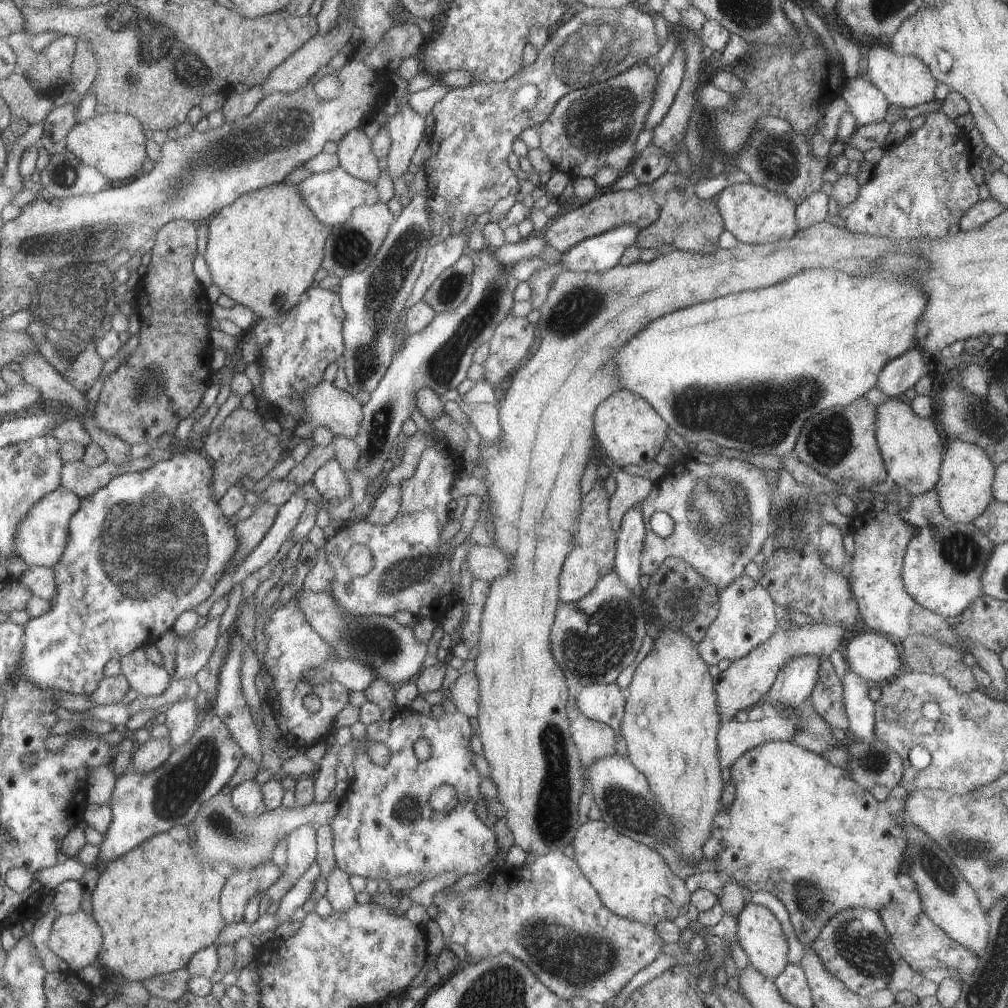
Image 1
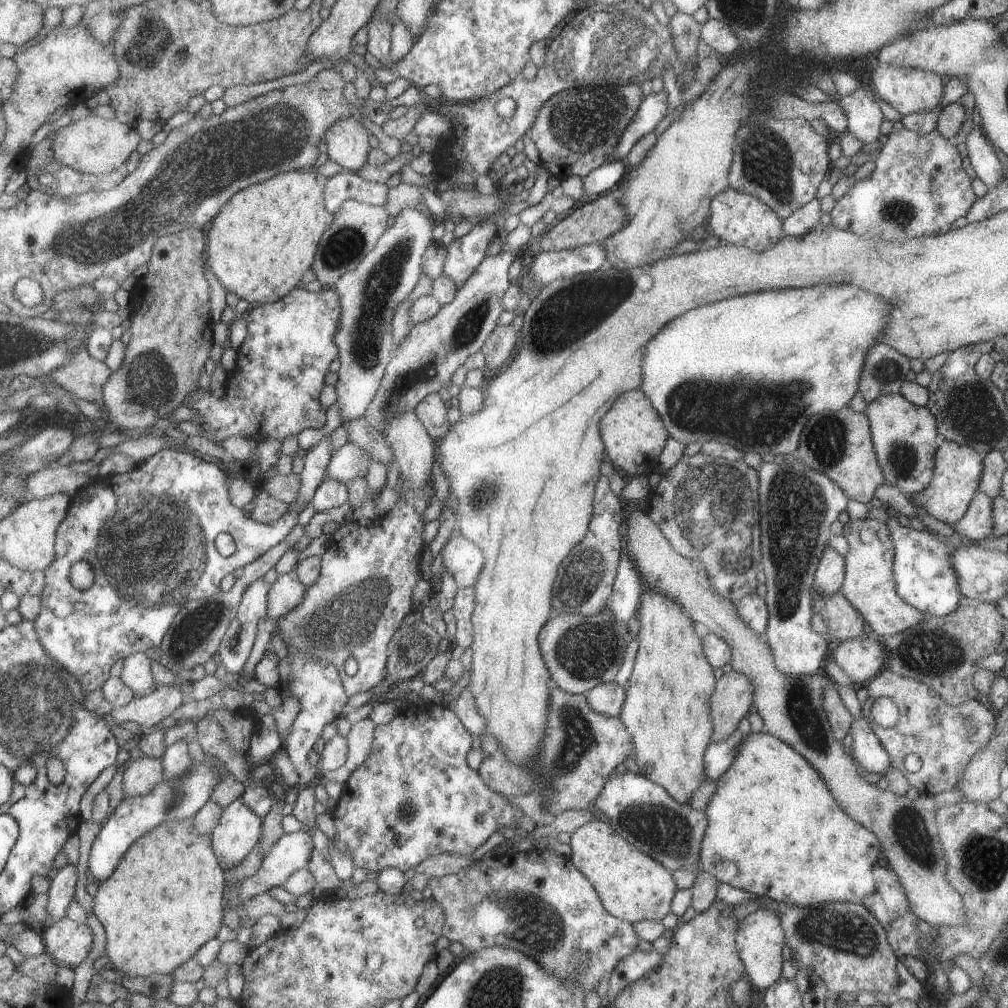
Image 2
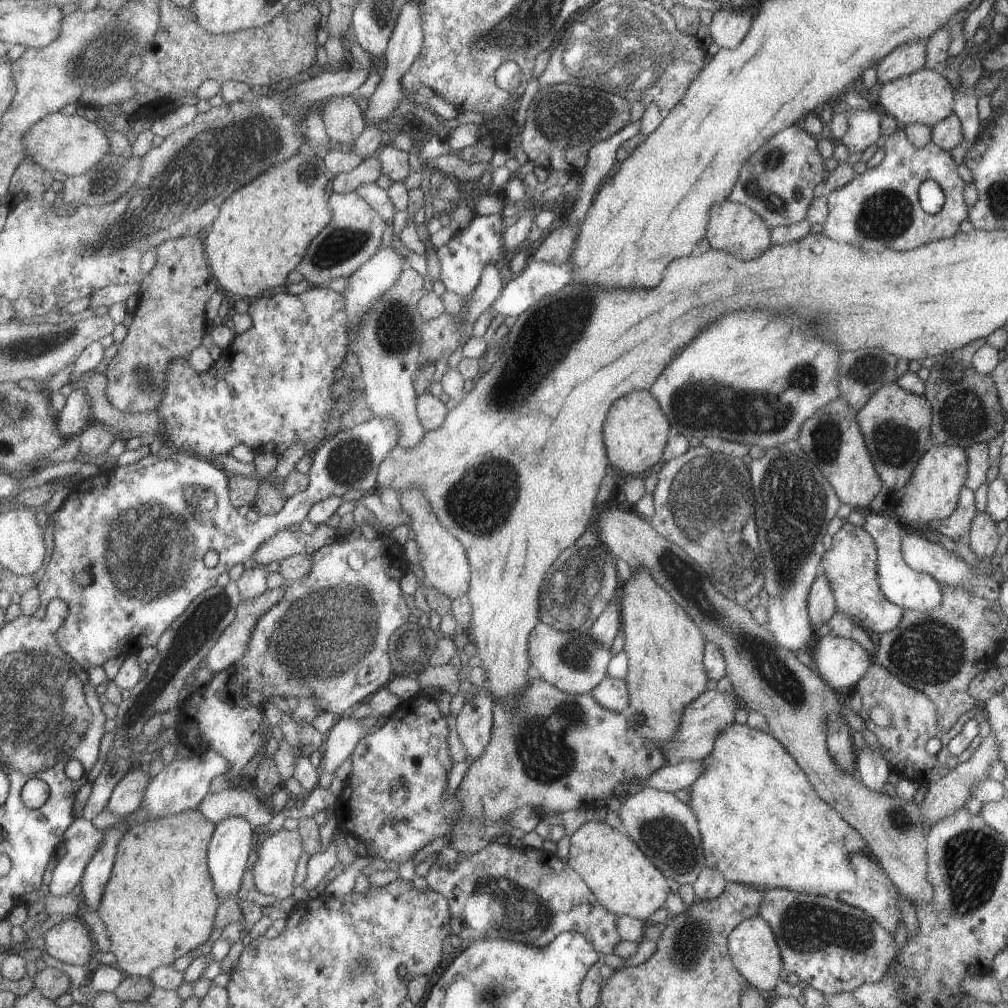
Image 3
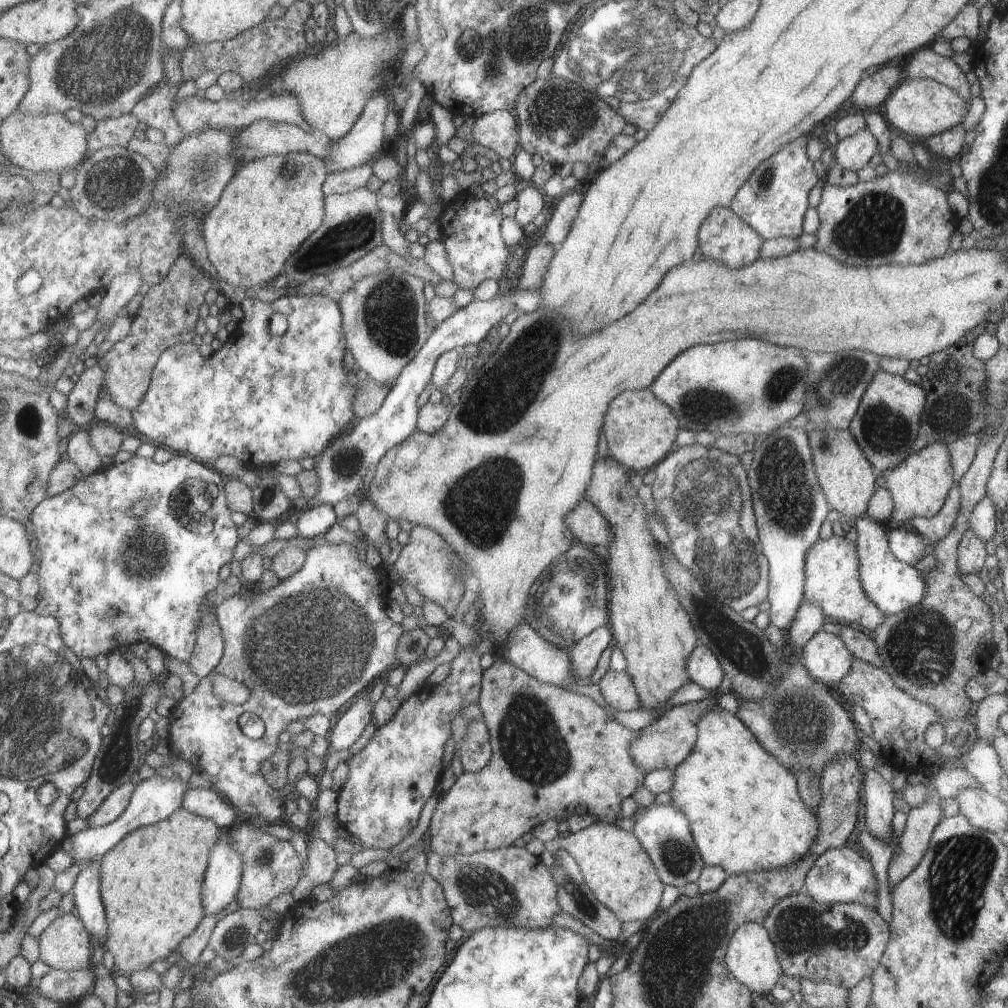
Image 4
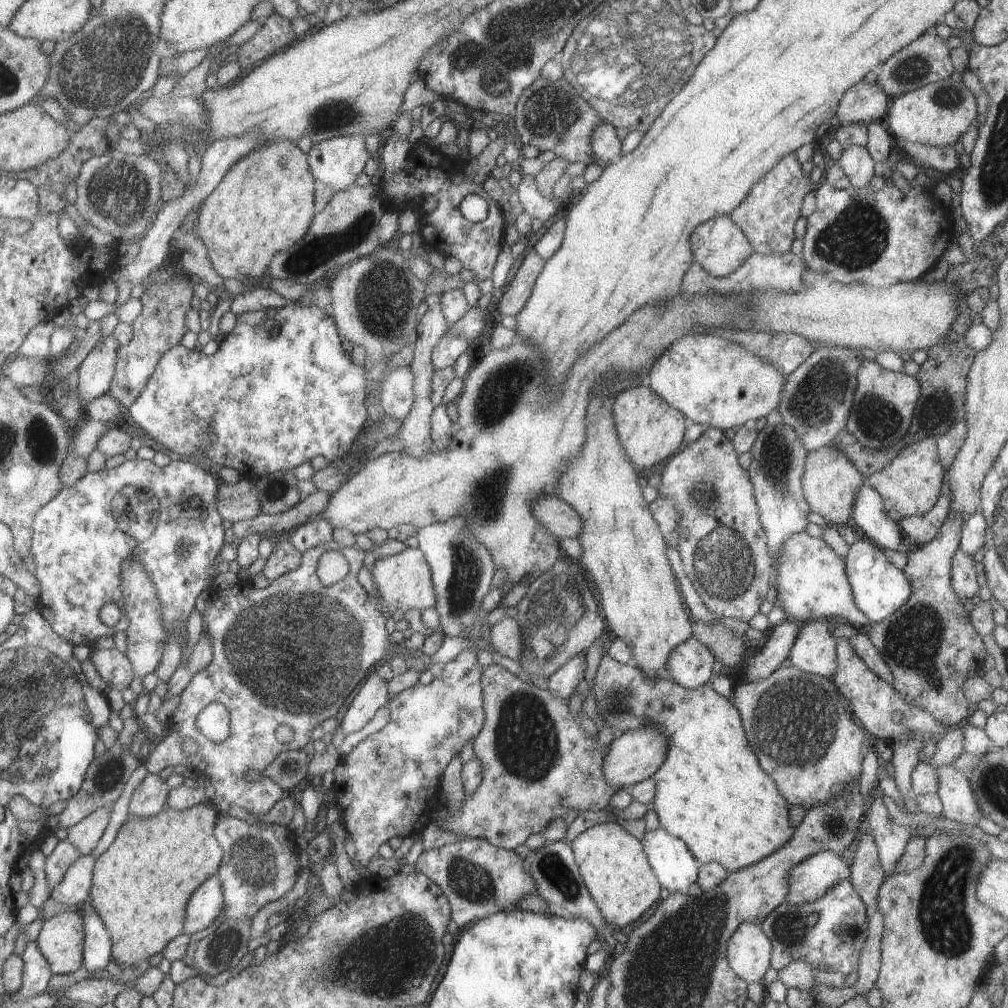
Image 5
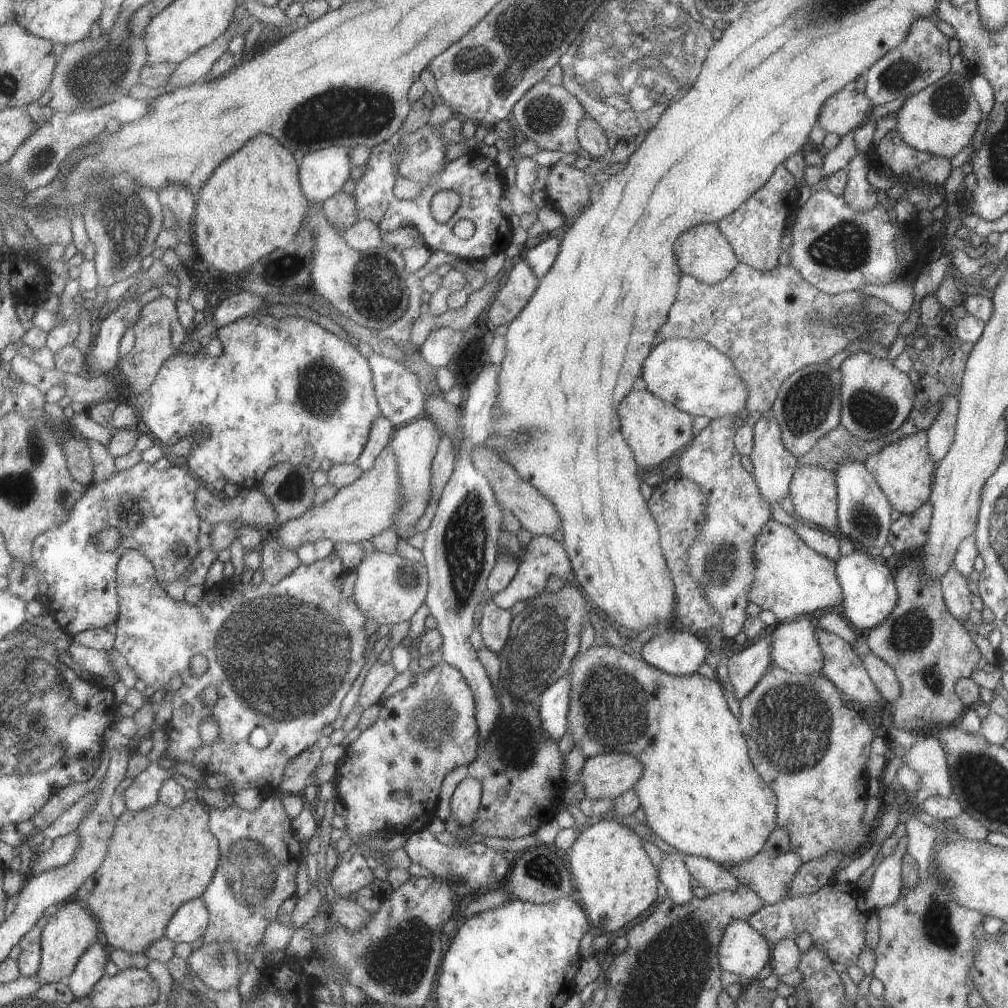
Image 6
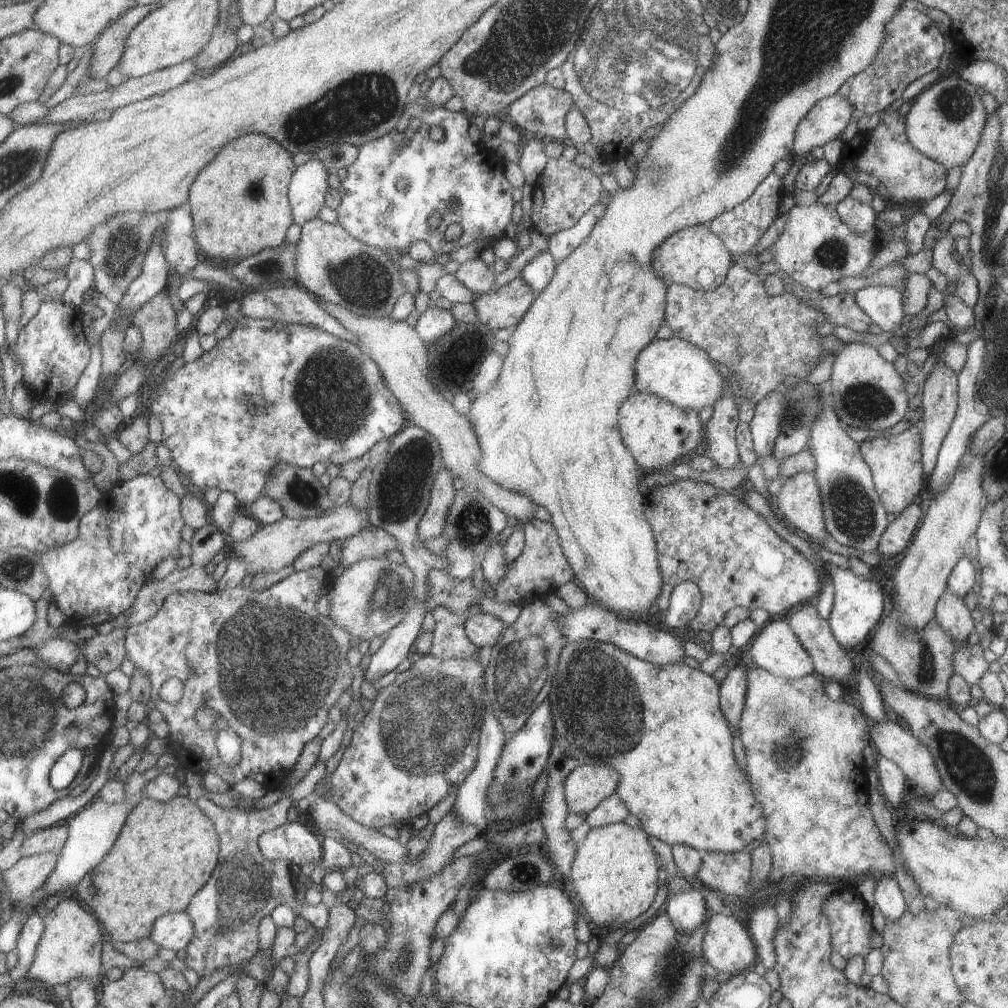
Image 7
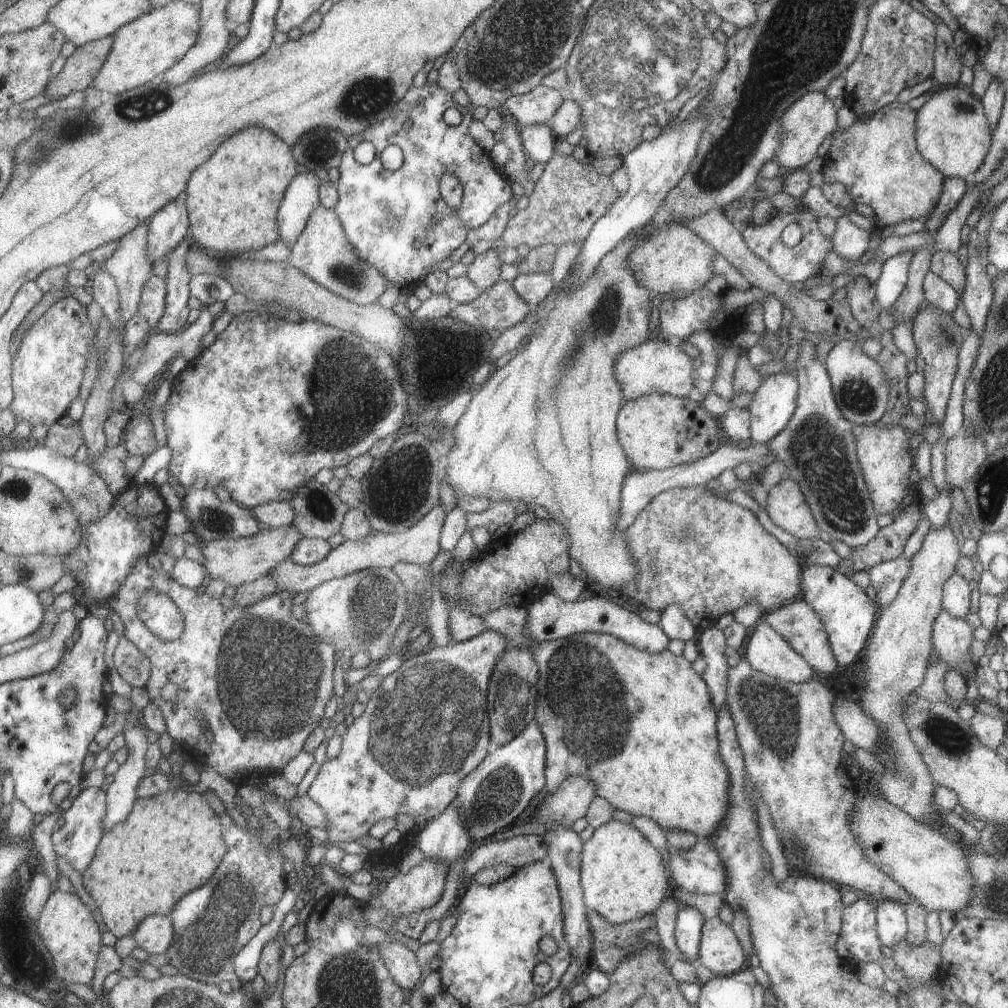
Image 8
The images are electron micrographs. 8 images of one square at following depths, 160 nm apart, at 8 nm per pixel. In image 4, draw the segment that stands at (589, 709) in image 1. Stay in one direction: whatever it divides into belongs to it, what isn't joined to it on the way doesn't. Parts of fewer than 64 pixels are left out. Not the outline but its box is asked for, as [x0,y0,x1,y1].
[597,669,641,711]

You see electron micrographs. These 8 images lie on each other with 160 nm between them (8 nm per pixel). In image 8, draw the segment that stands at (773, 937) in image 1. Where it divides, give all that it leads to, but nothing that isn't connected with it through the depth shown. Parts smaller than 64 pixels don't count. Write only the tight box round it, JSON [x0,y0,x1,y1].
[698,917,745,975]

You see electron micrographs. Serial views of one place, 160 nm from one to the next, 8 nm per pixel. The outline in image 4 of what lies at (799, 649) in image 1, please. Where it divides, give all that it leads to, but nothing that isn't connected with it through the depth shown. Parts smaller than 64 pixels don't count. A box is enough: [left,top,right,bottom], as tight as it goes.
[628,693,717,774]

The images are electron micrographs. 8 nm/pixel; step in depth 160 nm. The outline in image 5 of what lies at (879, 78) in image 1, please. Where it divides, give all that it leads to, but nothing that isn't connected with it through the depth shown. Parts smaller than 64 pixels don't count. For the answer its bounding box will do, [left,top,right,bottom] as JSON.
[887,76,976,147]

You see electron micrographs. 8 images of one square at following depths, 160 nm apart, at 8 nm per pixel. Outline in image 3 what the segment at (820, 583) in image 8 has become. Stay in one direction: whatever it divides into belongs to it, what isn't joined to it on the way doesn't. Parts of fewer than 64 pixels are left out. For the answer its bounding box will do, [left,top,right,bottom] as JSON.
[860,513,941,610]

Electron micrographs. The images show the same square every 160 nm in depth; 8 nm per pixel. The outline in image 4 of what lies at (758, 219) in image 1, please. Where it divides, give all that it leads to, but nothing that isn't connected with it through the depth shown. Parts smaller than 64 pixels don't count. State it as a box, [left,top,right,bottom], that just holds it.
[697,207,762,269]

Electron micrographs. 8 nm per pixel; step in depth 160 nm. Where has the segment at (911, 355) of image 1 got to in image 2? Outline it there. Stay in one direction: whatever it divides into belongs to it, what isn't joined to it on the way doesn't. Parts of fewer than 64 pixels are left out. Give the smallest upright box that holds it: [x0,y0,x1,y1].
[859,343,911,402]

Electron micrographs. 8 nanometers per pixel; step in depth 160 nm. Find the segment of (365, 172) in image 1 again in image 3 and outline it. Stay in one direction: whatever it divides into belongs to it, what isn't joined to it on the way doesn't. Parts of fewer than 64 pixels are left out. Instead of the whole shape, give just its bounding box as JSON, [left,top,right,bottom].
[320,91,366,152]

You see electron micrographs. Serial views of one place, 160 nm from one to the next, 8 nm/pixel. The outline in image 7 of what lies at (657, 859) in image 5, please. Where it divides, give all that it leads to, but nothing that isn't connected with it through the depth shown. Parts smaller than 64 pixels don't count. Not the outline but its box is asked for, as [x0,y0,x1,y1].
[662,885,709,934]

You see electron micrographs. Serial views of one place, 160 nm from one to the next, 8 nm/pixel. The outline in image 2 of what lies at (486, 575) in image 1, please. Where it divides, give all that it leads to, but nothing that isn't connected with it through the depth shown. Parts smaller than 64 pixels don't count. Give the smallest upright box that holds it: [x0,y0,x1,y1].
[440,535,483,587]

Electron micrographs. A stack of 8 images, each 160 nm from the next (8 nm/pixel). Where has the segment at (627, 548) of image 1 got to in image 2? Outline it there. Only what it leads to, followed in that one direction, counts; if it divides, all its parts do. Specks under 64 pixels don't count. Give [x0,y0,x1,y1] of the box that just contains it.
[607,550,644,622]

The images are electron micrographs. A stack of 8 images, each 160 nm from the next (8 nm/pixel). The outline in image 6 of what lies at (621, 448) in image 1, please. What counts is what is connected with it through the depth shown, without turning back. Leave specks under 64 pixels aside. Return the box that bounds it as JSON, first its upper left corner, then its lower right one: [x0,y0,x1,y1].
[619,389,695,472]

